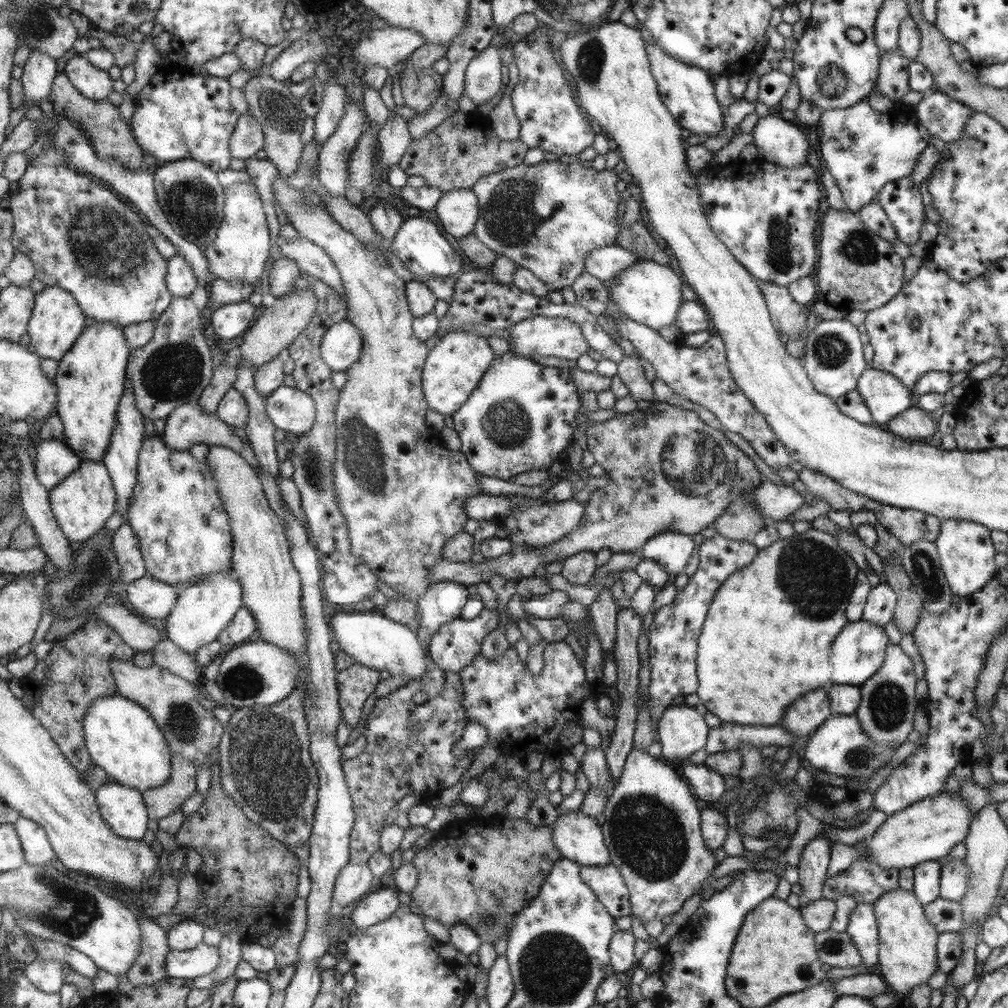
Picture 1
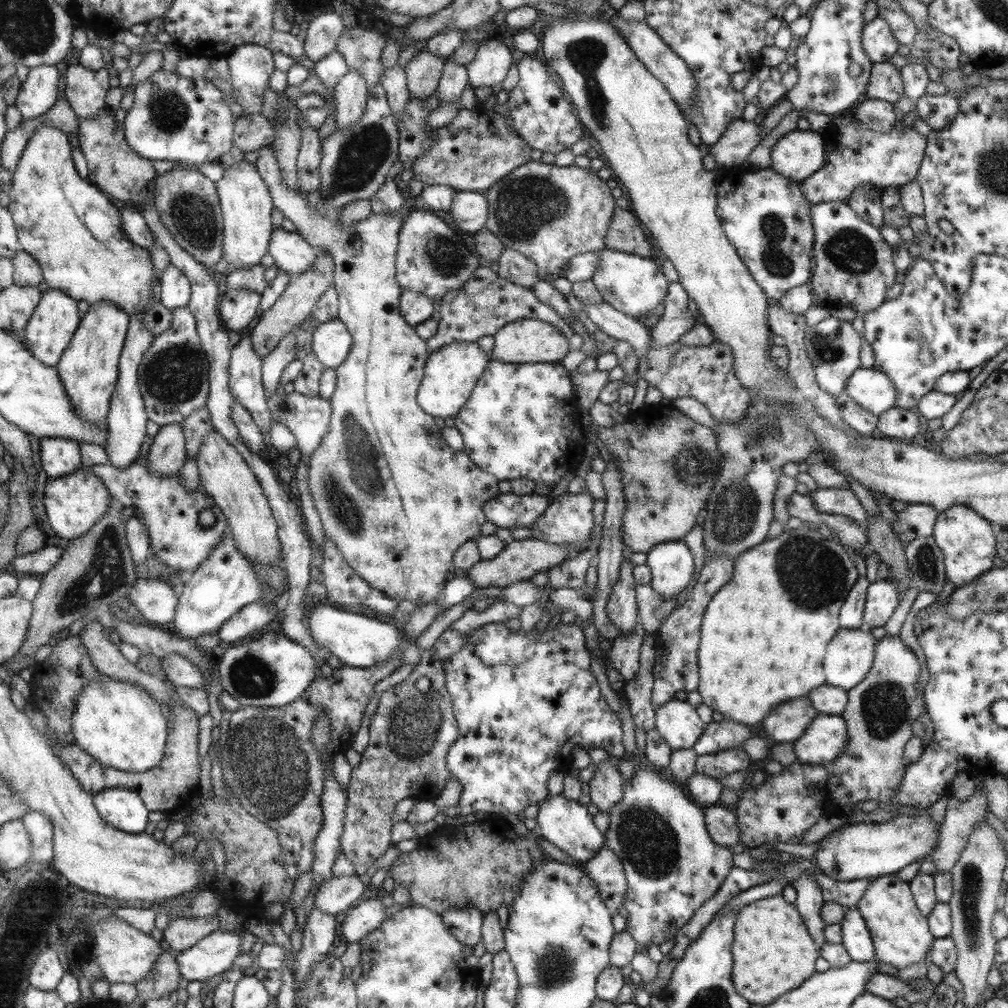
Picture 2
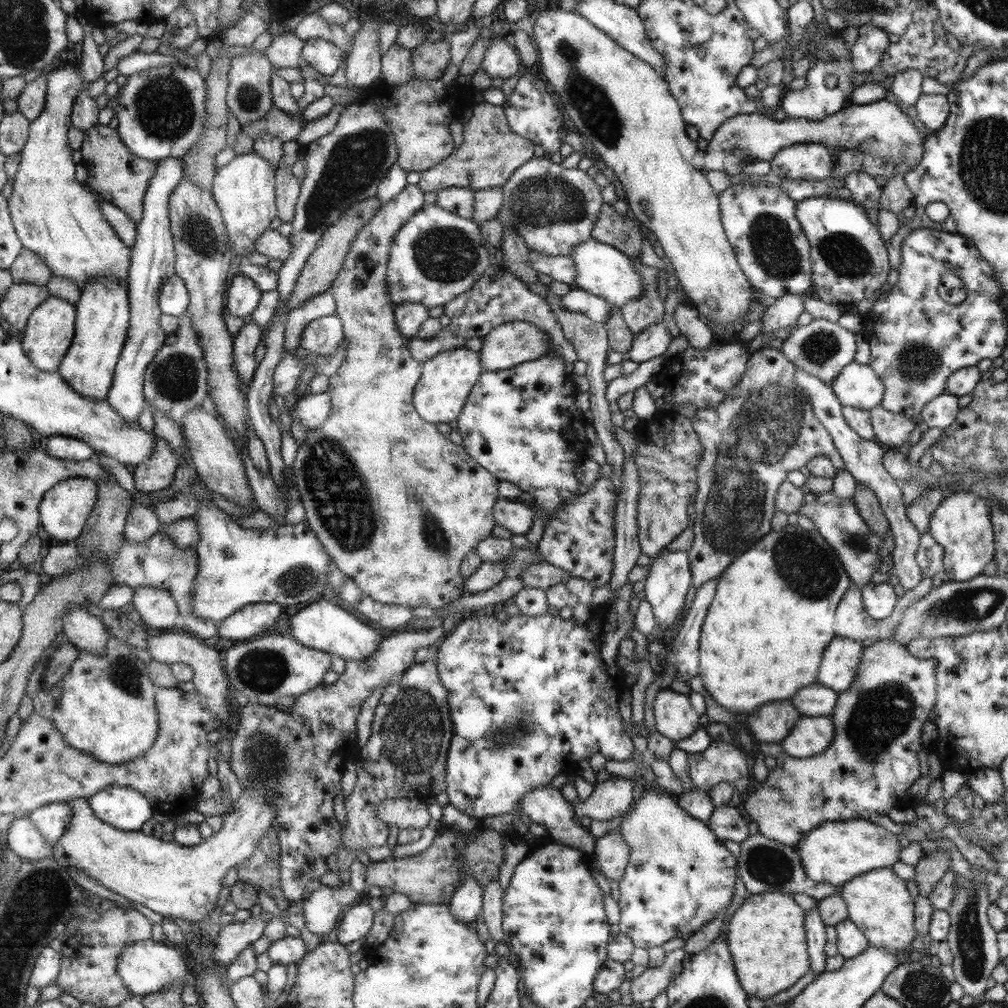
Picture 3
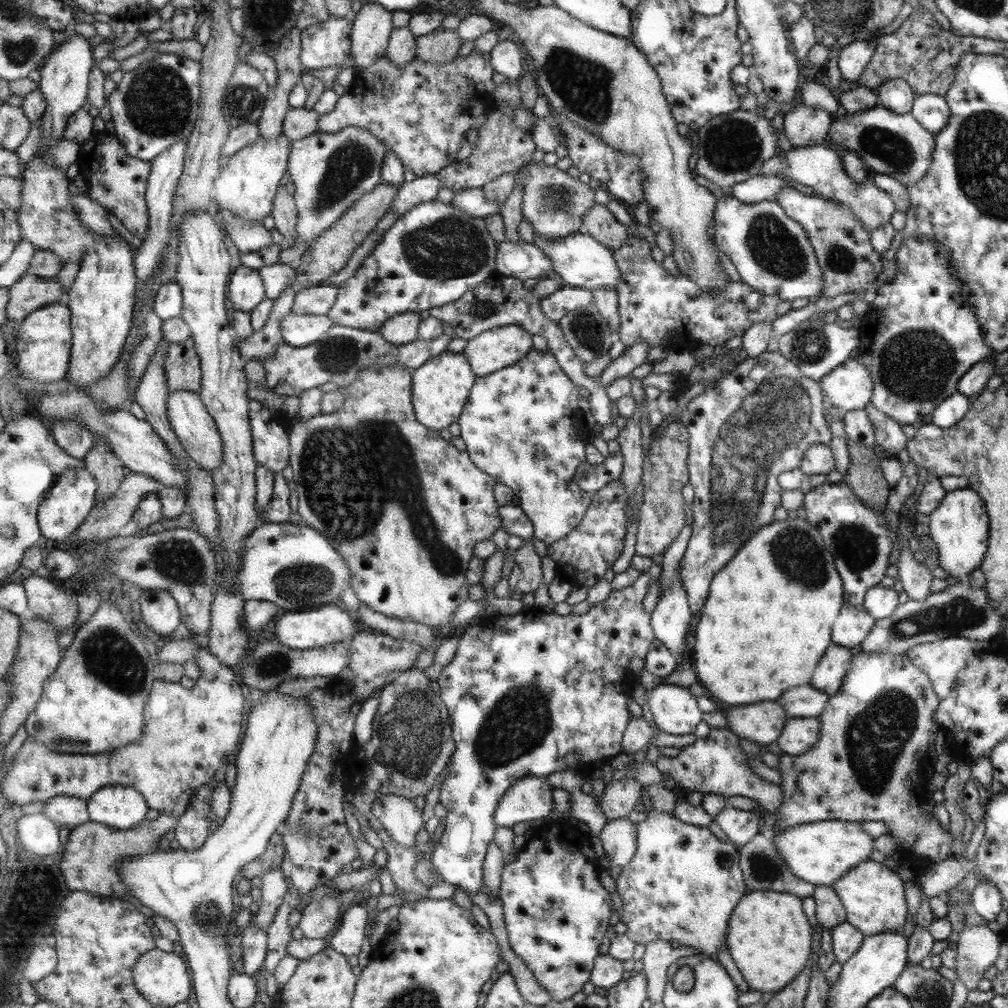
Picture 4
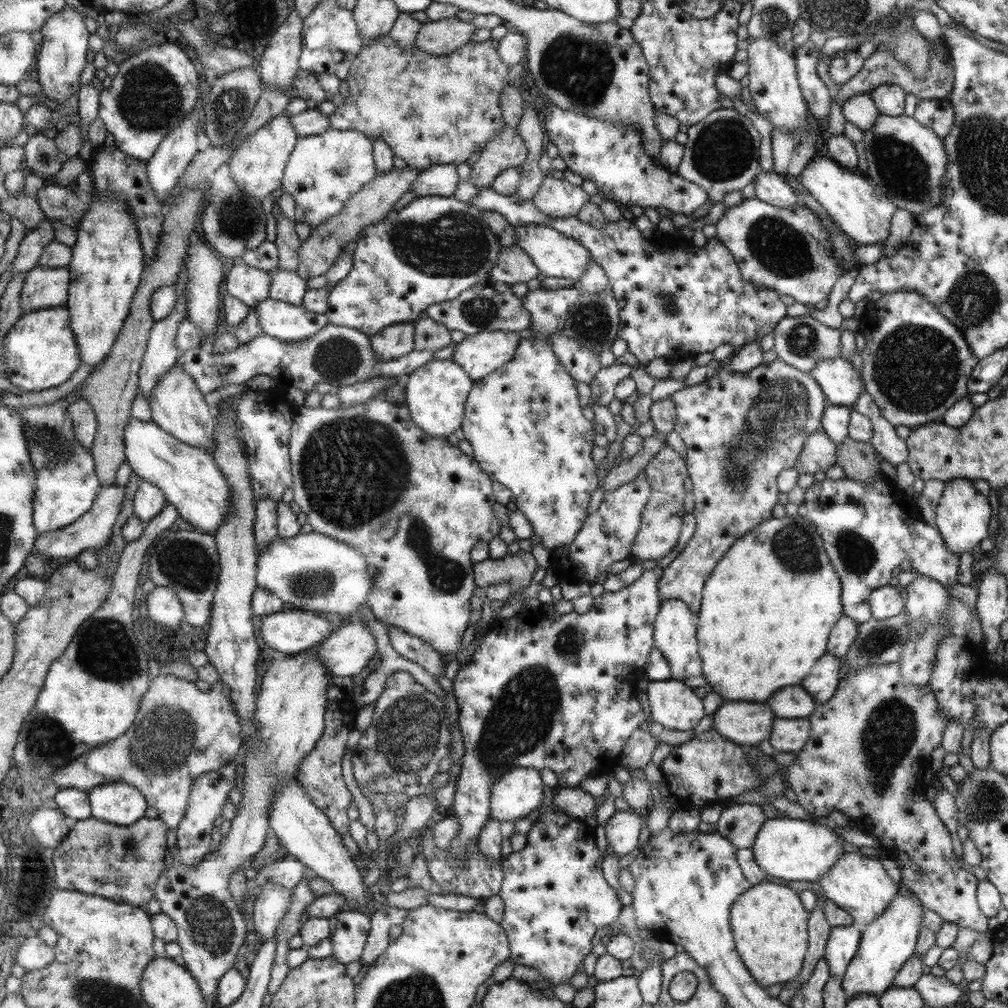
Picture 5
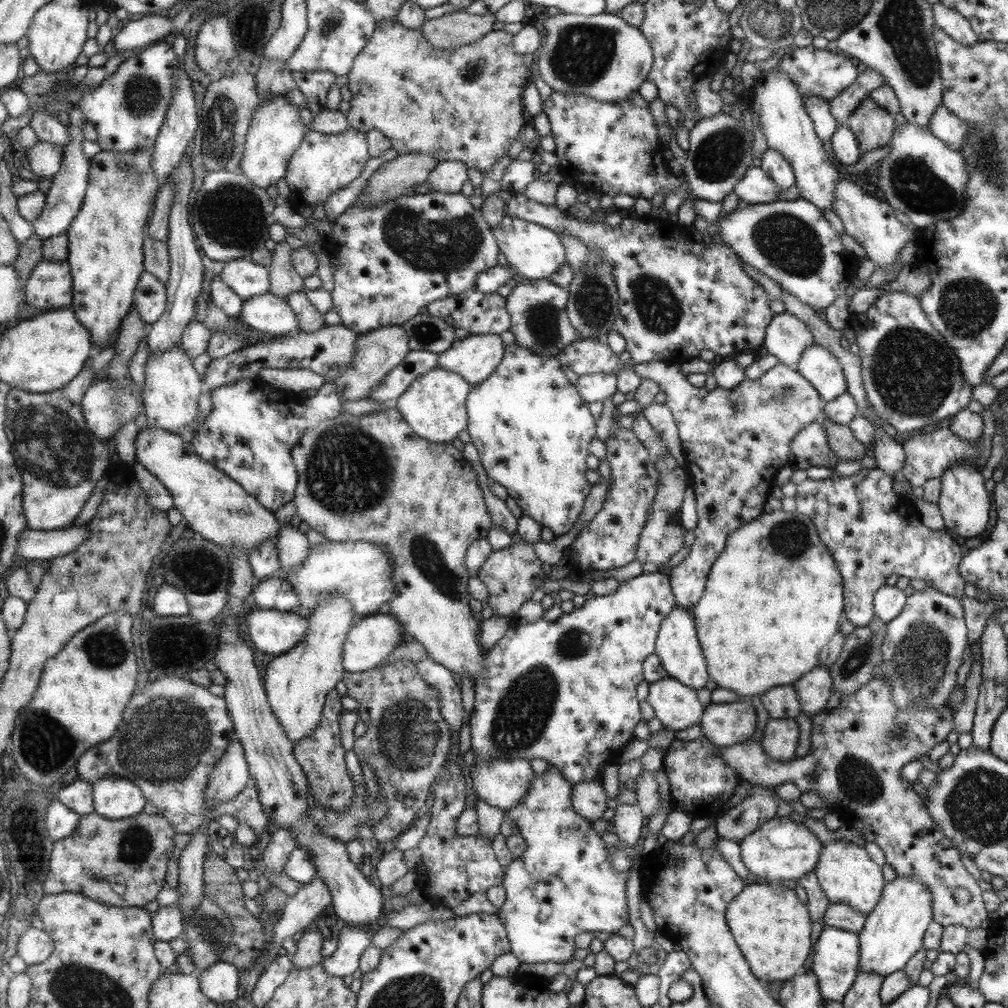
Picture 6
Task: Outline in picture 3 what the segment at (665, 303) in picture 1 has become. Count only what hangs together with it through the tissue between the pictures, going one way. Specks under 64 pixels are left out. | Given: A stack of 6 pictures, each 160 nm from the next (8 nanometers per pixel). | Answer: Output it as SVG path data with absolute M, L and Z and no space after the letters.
M591 238L577 248L573 248L568 257L573 261L575 267L573 283L577 288L602 298L608 306L621 308L625 302L629 302L629 300L633 300L633 297L640 295L642 287L640 274L636 273L631 258L621 254L615 247Z

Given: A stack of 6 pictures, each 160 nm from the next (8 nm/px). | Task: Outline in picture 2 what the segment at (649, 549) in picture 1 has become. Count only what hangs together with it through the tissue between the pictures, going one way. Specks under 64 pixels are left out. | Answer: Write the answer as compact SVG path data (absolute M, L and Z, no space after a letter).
M683 541L662 542L646 554L651 588L661 598L679 594L693 576L693 558Z

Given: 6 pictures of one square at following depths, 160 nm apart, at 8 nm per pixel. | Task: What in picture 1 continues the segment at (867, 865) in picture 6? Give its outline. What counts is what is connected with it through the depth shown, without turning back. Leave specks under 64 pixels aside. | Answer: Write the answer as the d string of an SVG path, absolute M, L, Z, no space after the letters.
M898 886L881 893L870 905L876 917L877 935L880 936L879 964L876 966L875 971L882 977L887 986L891 986L895 994L907 994L916 984L926 983L931 974L938 970L936 941L939 934L926 918L924 907L921 906L916 895L905 892Z

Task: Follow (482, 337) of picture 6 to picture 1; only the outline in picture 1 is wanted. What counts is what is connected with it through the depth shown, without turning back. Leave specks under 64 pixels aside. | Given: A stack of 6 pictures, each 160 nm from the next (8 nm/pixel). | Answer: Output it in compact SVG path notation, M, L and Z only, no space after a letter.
M533 316L515 323L509 329L508 352L513 356L532 360L536 357L551 356L555 359L575 361L576 358L579 358L579 356L585 354L589 350L588 343L585 342L580 327L575 323L571 323L569 319Z

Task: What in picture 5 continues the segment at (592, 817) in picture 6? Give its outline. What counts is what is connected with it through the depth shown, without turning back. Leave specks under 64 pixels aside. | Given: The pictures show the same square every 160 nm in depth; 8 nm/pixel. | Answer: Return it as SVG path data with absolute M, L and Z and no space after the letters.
M557 787L553 795L553 806L557 807L564 815L584 822L587 816L596 812L595 798L583 792L579 787Z

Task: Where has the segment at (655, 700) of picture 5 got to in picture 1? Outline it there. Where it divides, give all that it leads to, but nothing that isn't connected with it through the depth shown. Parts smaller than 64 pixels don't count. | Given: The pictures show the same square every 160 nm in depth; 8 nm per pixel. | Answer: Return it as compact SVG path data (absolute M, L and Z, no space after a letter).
M686 704L669 705L657 722L661 757L673 765L704 748L707 726L703 716Z

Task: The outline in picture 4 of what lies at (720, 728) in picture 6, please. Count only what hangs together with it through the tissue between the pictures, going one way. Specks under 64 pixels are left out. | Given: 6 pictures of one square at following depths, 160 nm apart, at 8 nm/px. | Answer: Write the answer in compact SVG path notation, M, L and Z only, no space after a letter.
M757 702L749 706L733 706L724 716L727 729L738 738L745 738L758 745L768 745L780 737L788 721L784 708L775 702Z

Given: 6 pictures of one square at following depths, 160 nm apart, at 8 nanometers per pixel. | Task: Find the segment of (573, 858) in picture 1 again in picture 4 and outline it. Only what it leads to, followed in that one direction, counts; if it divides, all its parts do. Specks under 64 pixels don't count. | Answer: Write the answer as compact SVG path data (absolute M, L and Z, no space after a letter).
M525 776L513 782L511 788L505 790L500 804L496 806L495 826L512 827L522 822L542 822L554 813L552 800L553 788L544 777Z

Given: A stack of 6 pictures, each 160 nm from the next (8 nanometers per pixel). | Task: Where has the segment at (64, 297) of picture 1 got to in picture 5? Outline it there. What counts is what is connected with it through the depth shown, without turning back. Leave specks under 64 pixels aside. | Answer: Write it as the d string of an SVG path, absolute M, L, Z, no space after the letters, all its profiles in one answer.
M54 307L23 316L4 338L4 357L12 384L24 391L40 392L64 385L83 364L69 310Z

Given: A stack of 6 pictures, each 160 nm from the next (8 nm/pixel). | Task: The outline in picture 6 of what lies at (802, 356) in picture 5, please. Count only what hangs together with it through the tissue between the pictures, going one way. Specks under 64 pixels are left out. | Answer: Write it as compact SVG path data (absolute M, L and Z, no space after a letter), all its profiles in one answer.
M781 313L773 315L772 321L768 324L765 331L761 349L764 352L772 354L779 363L787 366L794 366L801 351L811 343L815 342L812 334L809 332L808 326L789 313Z

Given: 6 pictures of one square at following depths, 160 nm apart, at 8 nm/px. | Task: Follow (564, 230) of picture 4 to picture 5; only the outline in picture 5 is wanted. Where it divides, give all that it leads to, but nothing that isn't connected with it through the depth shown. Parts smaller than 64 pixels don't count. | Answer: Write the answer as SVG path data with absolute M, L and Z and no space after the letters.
M546 172L531 202L549 218L576 217L587 203L587 194L579 186L571 186L565 180L555 180Z

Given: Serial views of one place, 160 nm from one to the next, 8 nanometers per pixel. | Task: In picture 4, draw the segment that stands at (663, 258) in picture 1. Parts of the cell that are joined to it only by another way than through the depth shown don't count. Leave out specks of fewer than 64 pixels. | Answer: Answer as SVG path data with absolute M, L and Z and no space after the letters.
M597 204L581 218L581 231L591 235L609 250L617 250L627 242L626 227L618 223L606 206Z

